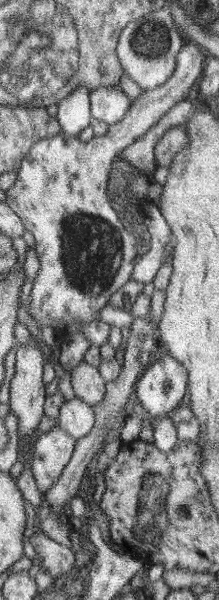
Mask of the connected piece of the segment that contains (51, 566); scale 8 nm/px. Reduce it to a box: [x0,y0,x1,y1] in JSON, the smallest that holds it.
[29,531,76,580]

